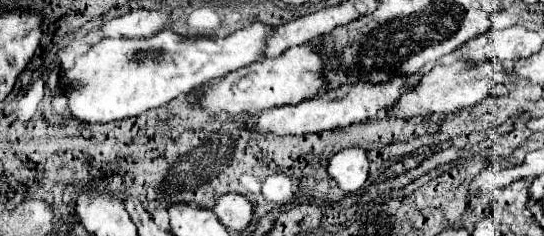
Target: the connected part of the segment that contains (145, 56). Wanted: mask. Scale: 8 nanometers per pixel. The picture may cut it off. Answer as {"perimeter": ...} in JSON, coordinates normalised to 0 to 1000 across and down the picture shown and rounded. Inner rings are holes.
{"perimeter":[[[471,89],[412,165],[335,165],[316,131],[294,131],[276,165],[191,165],[140,258],[158,267],[158,301],[140,284],[121,318],[121,403],[129,411],[125,479],[158,521],[202,521],[254,496],[390,335],[482,250],[496,148],[500,114]]]}

